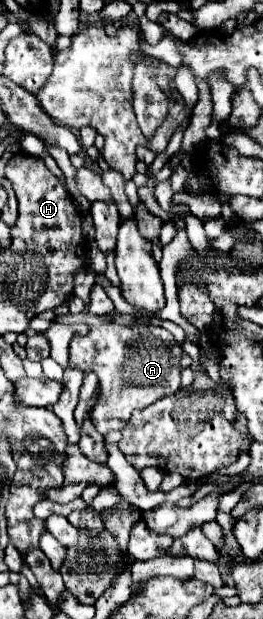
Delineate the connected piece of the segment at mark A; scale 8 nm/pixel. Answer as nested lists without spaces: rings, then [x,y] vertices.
[[[115,320],[101,322],[99,326],[89,326],[85,336],[75,334],[71,338],[69,366],[81,370],[83,374],[95,372],[99,378],[99,398],[95,412],[91,412],[91,422],[99,434],[109,434],[111,430],[123,430],[127,426],[131,412],[159,398],[175,394],[181,388],[181,356],[183,350],[161,326],[135,322],[131,326],[121,326]]]

